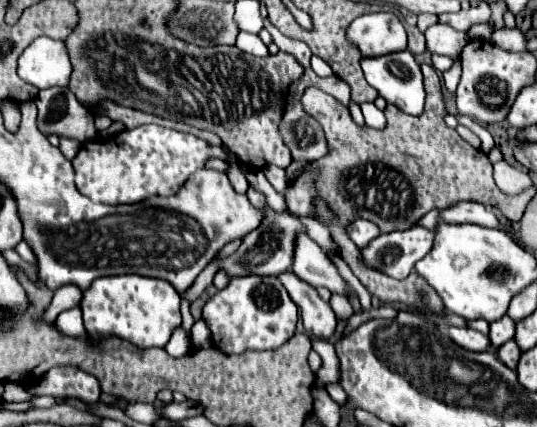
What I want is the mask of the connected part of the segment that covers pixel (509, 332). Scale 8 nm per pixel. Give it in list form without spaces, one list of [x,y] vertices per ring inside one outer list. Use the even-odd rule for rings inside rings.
[[[504,315],[502,319],[490,323],[490,341],[492,341],[492,347],[500,347],[502,343],[510,341],[514,337],[514,327],[516,327],[516,321],[510,319],[508,315]]]

